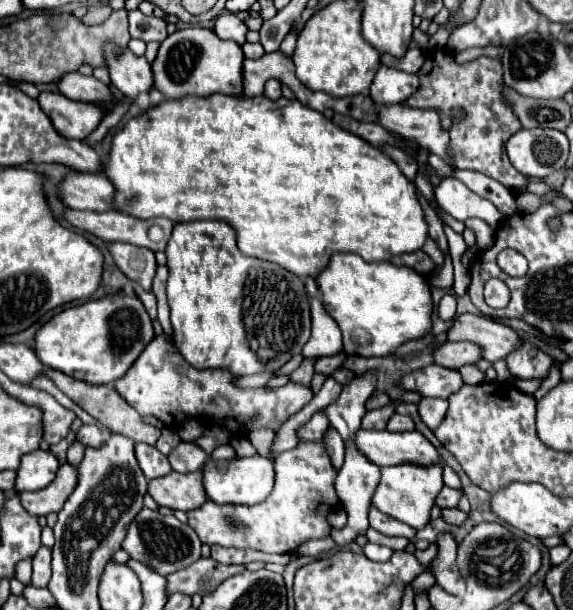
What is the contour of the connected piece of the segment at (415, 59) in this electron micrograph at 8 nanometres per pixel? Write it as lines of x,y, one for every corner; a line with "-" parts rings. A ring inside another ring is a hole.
409,48
405,56
401,59
396,59
389,54
383,54
380,58
381,63
388,67
396,68
408,73
416,73
423,65
426,58
424,52
419,48

